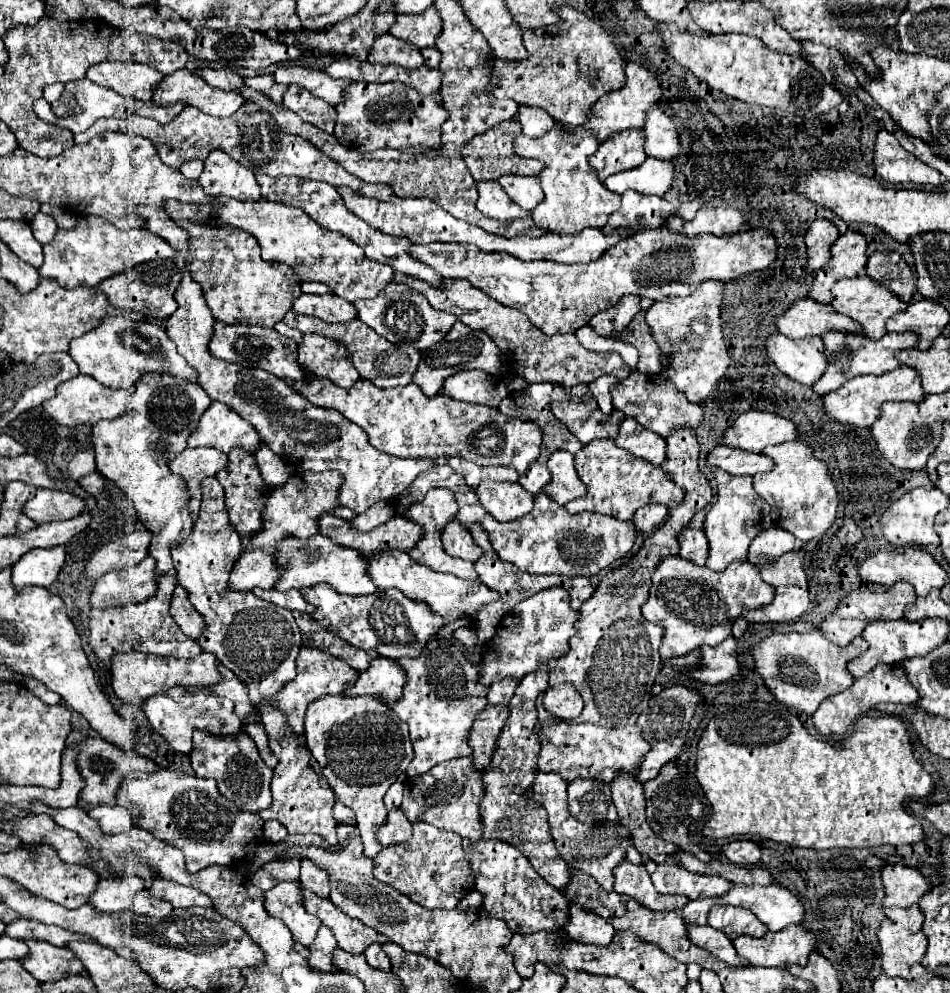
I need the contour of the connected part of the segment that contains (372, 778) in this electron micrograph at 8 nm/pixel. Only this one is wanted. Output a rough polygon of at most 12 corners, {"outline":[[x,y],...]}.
{"outline":[[322,696],[306,746],[356,812],[364,856],[382,846],[384,794],[414,758],[376,696]]}

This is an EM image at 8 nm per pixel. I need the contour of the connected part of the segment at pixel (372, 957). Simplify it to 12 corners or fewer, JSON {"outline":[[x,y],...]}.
{"outline":[[380,944],[364,950],[368,964],[376,970],[390,972],[392,964]]}

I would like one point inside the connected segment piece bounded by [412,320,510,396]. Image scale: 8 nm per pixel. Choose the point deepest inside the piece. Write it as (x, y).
(464, 348)

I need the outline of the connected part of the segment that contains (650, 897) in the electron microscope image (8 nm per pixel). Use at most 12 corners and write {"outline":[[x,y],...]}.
{"outline":[[646,866],[614,868],[614,890],[652,910],[680,910],[686,896],[656,892]]}

